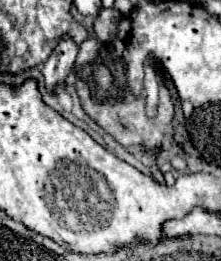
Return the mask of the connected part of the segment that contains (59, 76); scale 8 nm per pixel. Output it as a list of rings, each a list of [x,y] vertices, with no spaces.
[[[62,38],[62,42],[54,48],[52,56],[48,58],[48,62],[42,68],[42,76],[44,76],[44,84],[48,92],[54,92],[58,84],[66,82],[68,74],[74,68],[78,56],[78,46],[74,40],[70,38]]]

